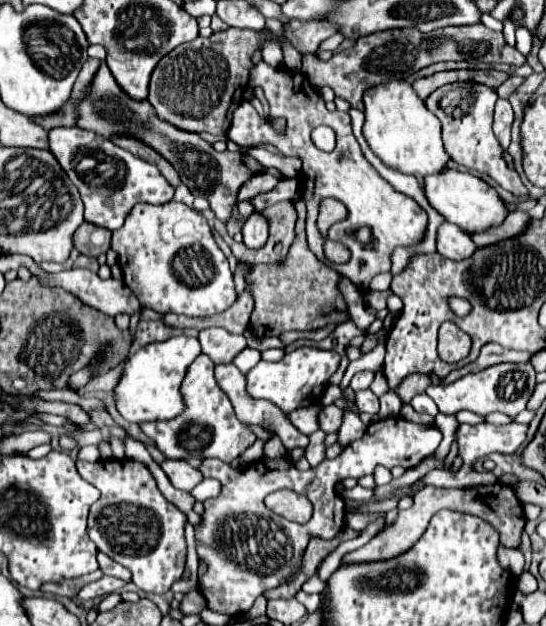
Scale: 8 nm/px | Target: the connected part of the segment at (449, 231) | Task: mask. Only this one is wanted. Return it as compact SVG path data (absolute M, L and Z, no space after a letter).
M444 221L438 229L438 253L446 259L468 259L478 247L460 227Z

